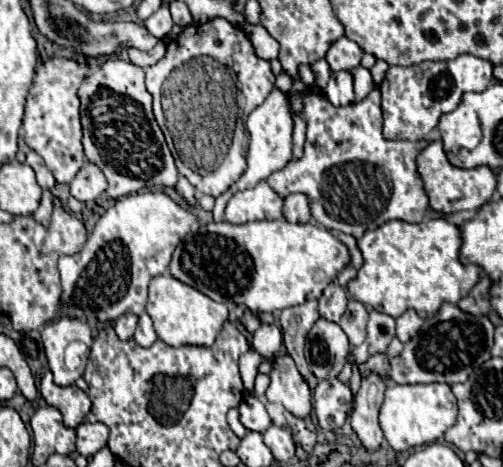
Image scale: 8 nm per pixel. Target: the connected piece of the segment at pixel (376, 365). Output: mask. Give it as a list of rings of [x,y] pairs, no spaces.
[[[374,355],[364,365],[360,365],[362,375],[366,375],[370,371],[376,371],[376,373],[388,377],[388,359],[386,359],[386,355]]]

